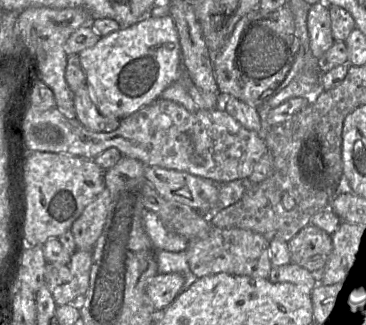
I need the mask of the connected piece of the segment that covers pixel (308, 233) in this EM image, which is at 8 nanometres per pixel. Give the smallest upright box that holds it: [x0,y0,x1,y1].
[289,224,333,273]

